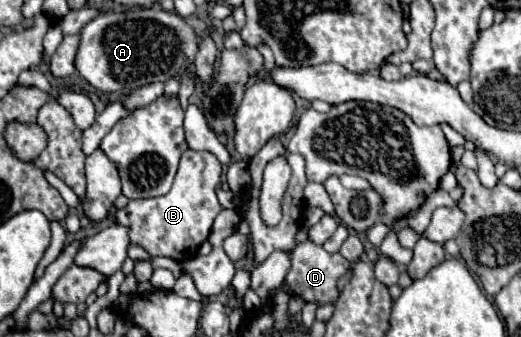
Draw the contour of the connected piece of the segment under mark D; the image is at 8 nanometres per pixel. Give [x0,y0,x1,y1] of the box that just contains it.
[284,241,350,305]

